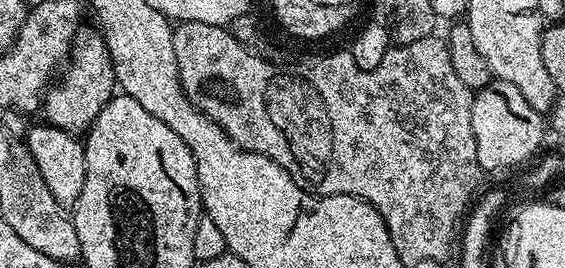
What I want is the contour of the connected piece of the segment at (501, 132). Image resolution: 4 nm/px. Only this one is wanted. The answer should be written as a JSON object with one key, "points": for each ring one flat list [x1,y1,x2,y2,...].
{"points":[[493,79,488,86,475,90,472,98,472,122,479,137,480,161,484,165,507,165,519,161,535,147,541,147,546,133,545,118,514,87,514,83]]}

